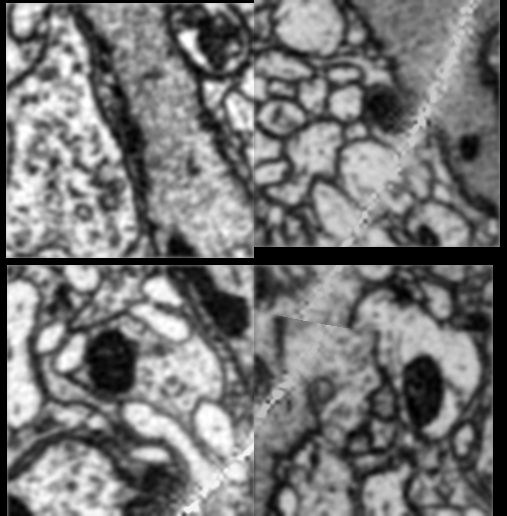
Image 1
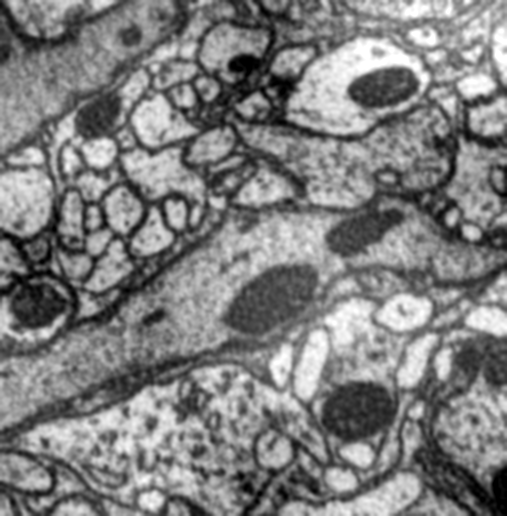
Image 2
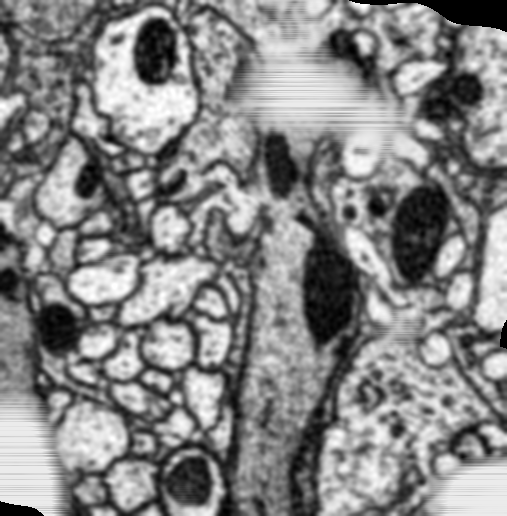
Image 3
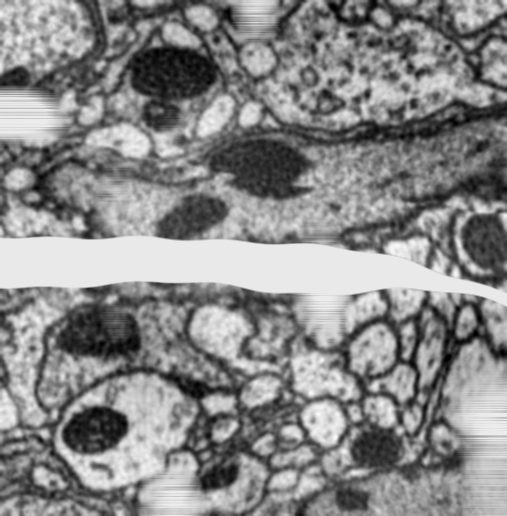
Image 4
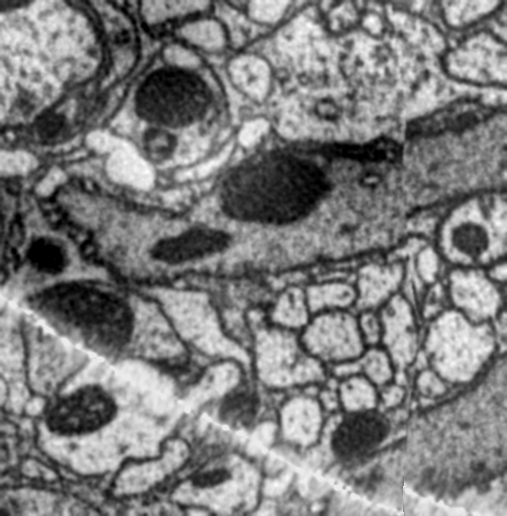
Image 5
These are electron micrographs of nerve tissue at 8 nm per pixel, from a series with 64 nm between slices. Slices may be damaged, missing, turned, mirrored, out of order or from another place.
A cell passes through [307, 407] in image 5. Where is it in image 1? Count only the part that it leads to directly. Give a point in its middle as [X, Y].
[363, 165]

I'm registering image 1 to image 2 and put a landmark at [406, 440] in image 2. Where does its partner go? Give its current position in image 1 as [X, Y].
[68, 410]

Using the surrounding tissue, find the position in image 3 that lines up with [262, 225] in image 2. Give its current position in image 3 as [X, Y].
[268, 243]

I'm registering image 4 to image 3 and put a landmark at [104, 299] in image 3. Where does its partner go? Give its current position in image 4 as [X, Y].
[344, 415]

